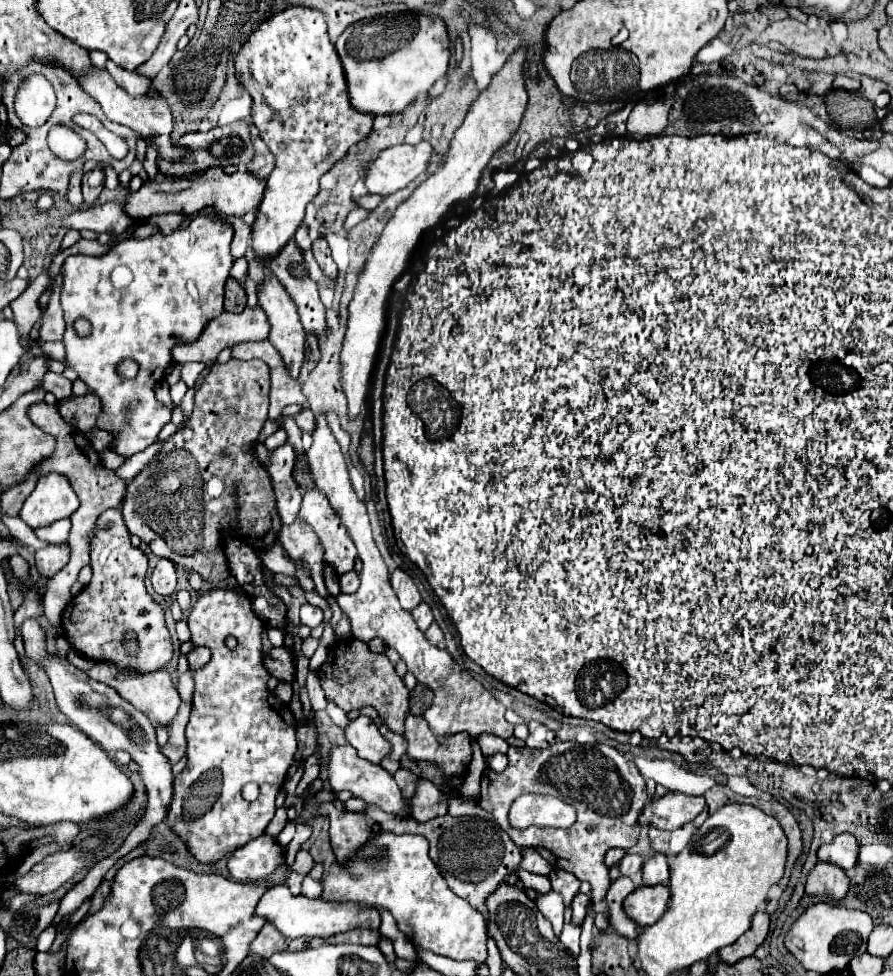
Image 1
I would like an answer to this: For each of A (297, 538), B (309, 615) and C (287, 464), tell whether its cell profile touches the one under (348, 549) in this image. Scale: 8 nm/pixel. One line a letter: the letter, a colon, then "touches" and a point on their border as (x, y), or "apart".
A: touches (316, 535)
B: apart
C: touches (301, 502)

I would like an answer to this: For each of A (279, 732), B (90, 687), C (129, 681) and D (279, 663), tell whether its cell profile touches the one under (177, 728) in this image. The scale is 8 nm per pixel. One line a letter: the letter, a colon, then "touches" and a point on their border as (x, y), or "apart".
A: touches (185, 729)
B: touches (166, 755)
C: touches (176, 713)
D: apart

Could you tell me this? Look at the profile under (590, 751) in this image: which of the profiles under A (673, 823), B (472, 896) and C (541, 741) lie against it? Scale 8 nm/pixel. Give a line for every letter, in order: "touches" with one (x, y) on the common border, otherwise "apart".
A: touches (640, 813)
B: touches (506, 833)
C: touches (544, 748)

